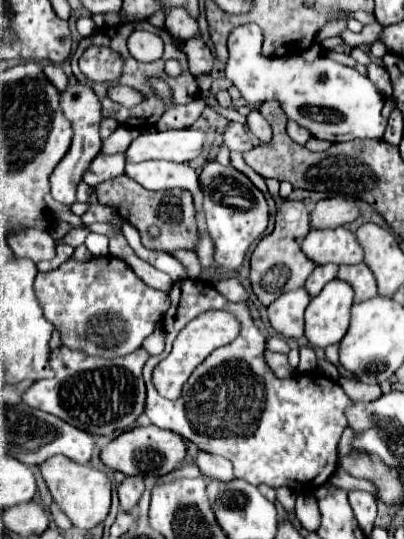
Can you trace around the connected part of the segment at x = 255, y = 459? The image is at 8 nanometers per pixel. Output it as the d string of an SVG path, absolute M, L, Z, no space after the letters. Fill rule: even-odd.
M191 278L175 282L169 290L169 300L171 300L171 308L167 310L167 314L163 318L163 330L165 330L165 342L167 342L165 350L159 356L151 356L143 368L143 376L145 376L145 384L147 384L145 414L149 416L151 424L181 434L185 440L191 440L193 444L197 444L199 450L203 450L203 452L217 454L217 456L231 460L233 468L235 468L235 476L249 480L255 486L269 484L275 489L287 486L295 492L301 492L301 490L311 492L311 490L319 488L323 482L327 482L329 476L337 468L337 458L339 458L337 444L347 426L347 418L345 418L343 410L347 408L349 398L343 392L343 388L319 372L297 374L291 380L277 378L275 372L265 362L265 354L263 354L265 336L255 326L247 302L229 302L211 284L207 284L203 280L191 280ZM222 308L237 314L239 322L243 322L243 330L241 330L239 338L235 342L211 352L211 356L205 358L205 362L201 366L197 366L195 372L189 376L189 380L185 382L183 392L177 400L163 398L151 380L153 368L170 354L177 334L189 321L201 312Z

